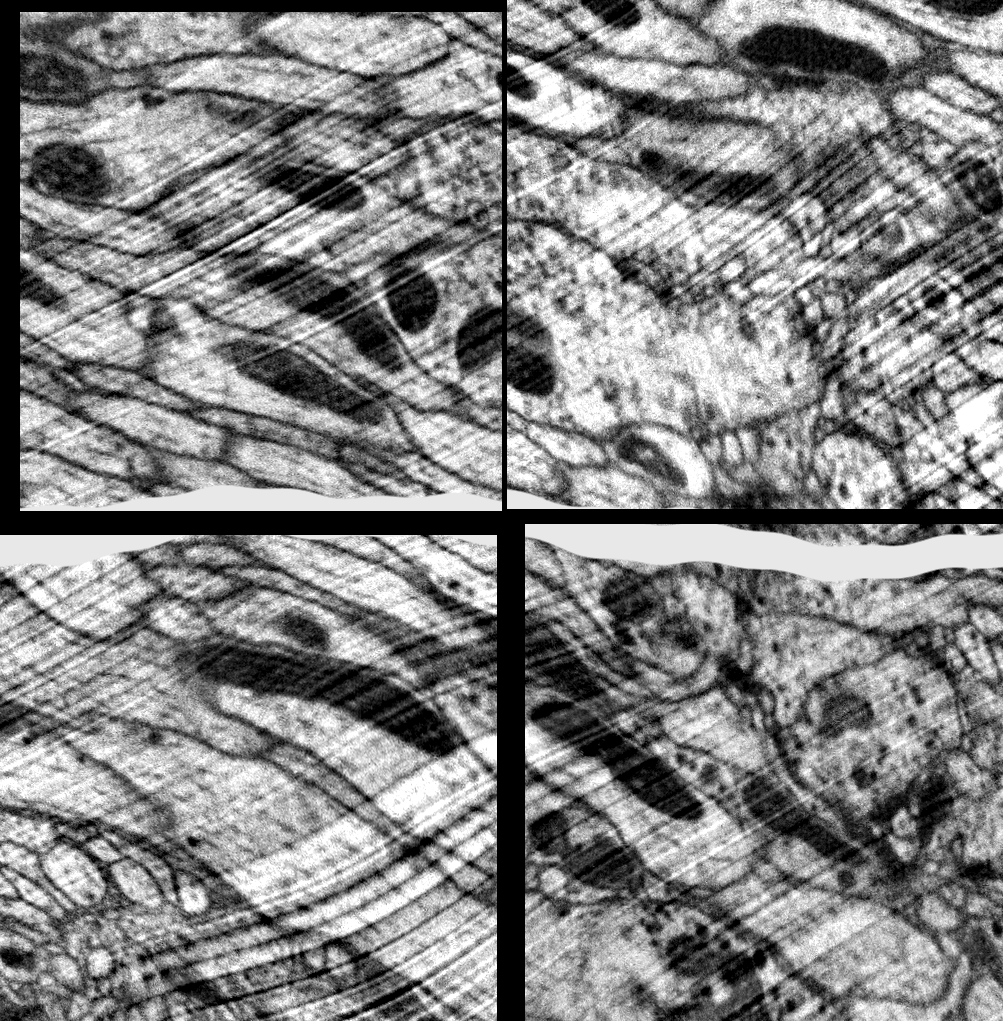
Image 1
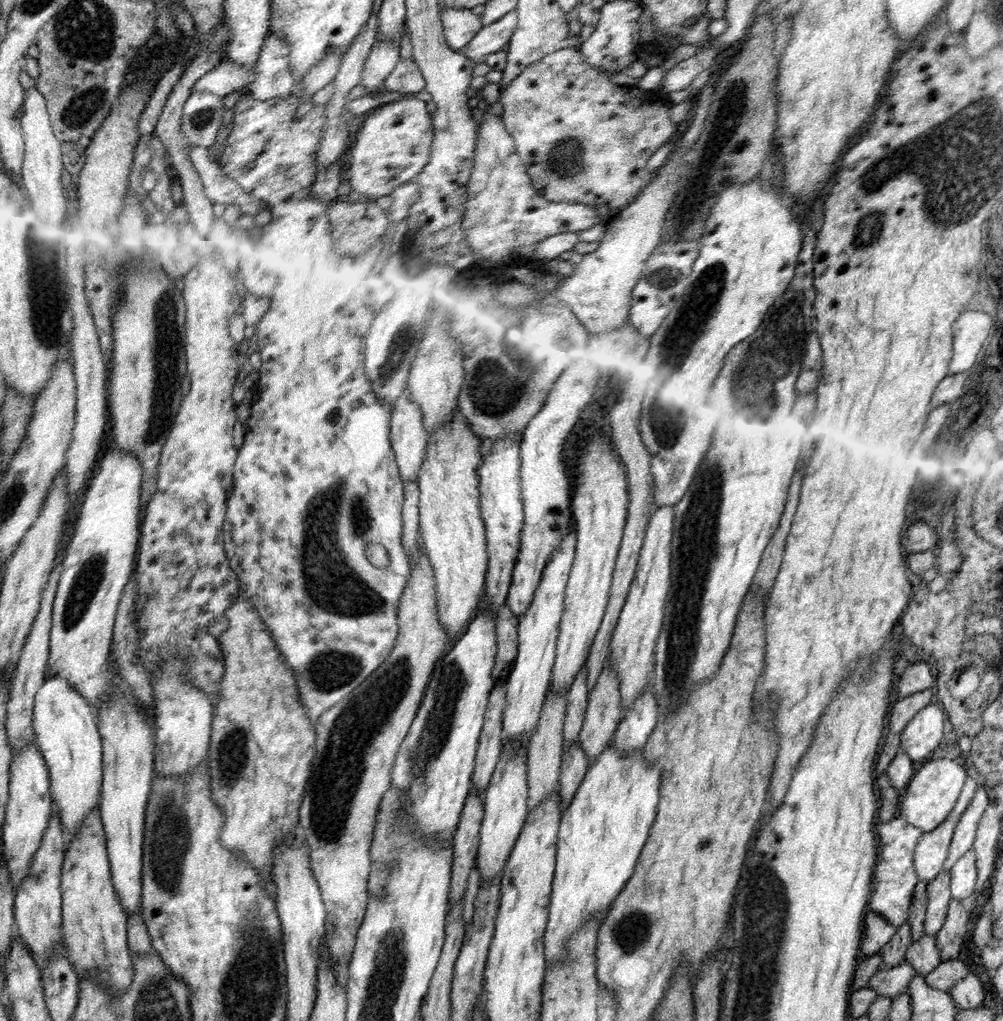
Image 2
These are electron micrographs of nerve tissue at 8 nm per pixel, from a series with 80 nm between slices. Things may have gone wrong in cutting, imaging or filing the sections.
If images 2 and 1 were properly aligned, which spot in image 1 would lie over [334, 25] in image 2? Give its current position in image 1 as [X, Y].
[997, 450]

